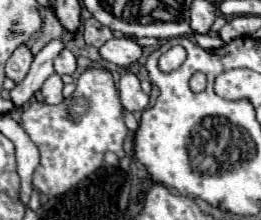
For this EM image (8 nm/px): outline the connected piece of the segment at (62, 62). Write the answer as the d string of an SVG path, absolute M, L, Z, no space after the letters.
M61 50L59 56L57 56L57 60L55 60L55 72L63 76L63 74L73 74L75 68L77 68L75 56L69 50Z

